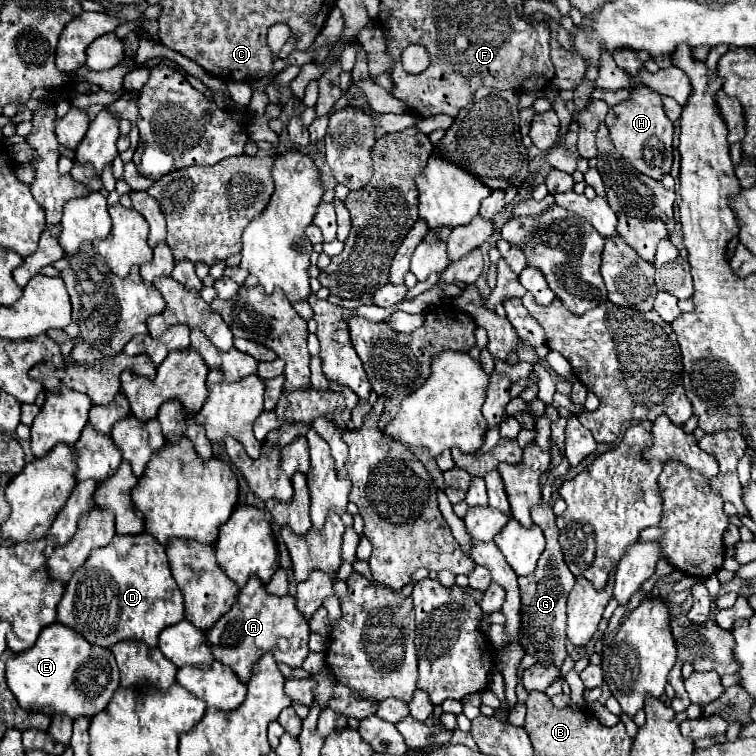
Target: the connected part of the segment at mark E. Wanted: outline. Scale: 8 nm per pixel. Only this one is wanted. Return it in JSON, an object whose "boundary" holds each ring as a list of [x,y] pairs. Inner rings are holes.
{"boundary":[[[54,622],[48,628],[44,628],[36,640],[36,644],[20,654],[14,654],[8,662],[6,662],[6,682],[8,688],[12,690],[14,698],[18,700],[20,708],[28,710],[28,712],[44,712],[48,716],[68,716],[72,720],[84,716],[84,718],[94,718],[98,712],[102,712],[110,698],[114,696],[116,688],[118,688],[118,666],[114,660],[114,654],[108,648],[100,648],[100,646],[92,646],[88,644],[82,636],[78,636],[72,628]]]}

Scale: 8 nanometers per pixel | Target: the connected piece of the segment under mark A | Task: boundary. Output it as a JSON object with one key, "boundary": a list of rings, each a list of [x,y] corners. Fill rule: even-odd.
{"boundary":[[[252,576],[248,584],[240,590],[232,608],[208,630],[208,642],[214,654],[214,660],[230,666],[232,672],[244,684],[248,682],[252,674],[252,664],[266,652],[272,652],[276,662],[284,662],[290,668],[300,668],[304,658],[310,652],[308,636],[310,636],[310,628],[308,628],[308,622],[302,618],[300,610],[296,610],[296,598],[294,596],[276,598],[268,594],[264,584],[256,576]],[[280,638],[288,642],[286,650],[280,650],[278,646]]]}

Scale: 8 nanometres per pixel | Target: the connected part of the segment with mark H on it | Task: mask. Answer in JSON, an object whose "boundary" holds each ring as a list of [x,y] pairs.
{"boundary":[[[642,86],[630,92],[630,98],[612,106],[606,116],[606,126],[616,150],[642,174],[662,180],[664,174],[672,168],[672,136],[674,124],[664,114],[662,98],[654,90]]]}

